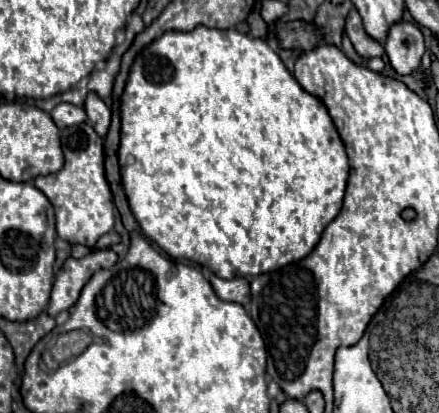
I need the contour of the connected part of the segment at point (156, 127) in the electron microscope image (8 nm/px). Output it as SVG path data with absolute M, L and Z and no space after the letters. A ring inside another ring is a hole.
M195 27L193 31L167 31L163 33L159 39L155 39L151 45L147 45L133 61L133 67L129 71L129 79L127 79L127 85L125 85L125 91L123 91L123 97L121 97L121 145L119 145L119 165L121 165L121 181L123 181L123 189L125 189L125 195L127 195L127 201L129 201L129 207L143 231L143 235L147 235L151 241L155 241L167 255L171 255L173 259L187 259L187 261L193 261L201 267L207 267L211 269L217 277L257 277L261 273L271 273L271 271L277 271L293 261L301 261L305 259L317 245L317 241L321 239L321 233L323 229L337 217L341 205L343 205L343 197L345 197L345 189L347 189L347 177L349 177L349 163L347 163L347 153L345 153L345 145L325 109L325 105L321 103L321 99L305 93L301 89L301 85L295 81L295 77L287 71L287 67L283 65L283 61L279 59L279 55L263 41L263 39L253 39L251 35L247 33L239 33L235 29L209 29L209 27Z

